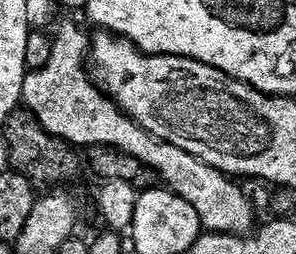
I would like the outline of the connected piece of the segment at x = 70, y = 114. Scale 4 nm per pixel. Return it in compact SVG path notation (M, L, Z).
M63 31L59 36L56 34L53 39L53 57L49 57L49 65L42 67L40 71L28 74L26 81L23 82L23 103L35 114L32 116L45 128L47 134L54 135L55 138L63 140L64 143L70 143L76 148L80 147L79 149L115 147L118 151L137 157L137 161L141 161L144 167L150 167L162 182L164 179L167 182L164 184L170 190L185 201L189 201L193 209L197 209L199 222L208 232L216 235L246 236L256 226L255 211L251 208L246 193L235 184L238 182L232 181L216 167L210 167L197 157L185 153L185 149L177 149L177 145L172 143L160 143L154 135L150 135L139 124L128 119L92 82L88 72L82 71L82 67L85 67L85 51L84 48L83 51L79 48L82 43L82 37L75 31Z

